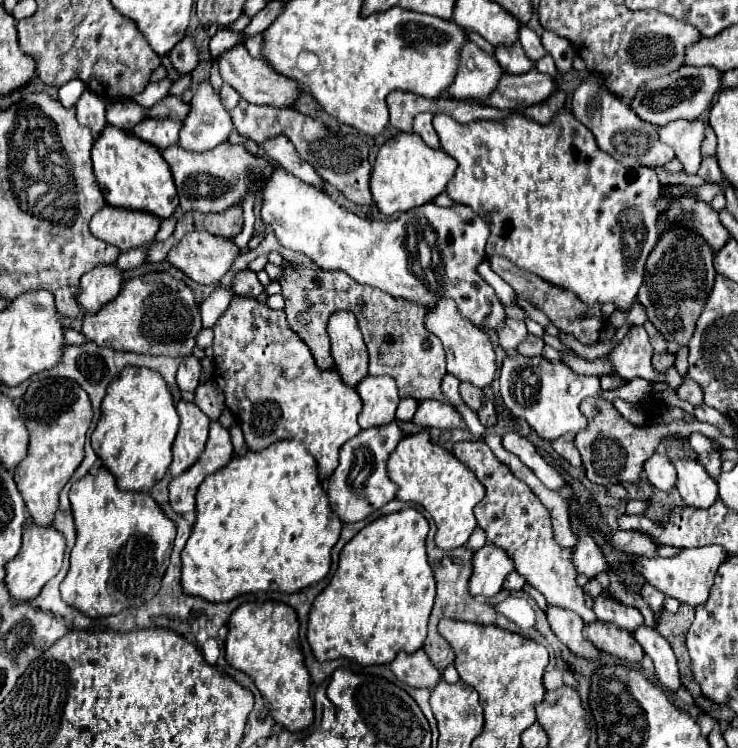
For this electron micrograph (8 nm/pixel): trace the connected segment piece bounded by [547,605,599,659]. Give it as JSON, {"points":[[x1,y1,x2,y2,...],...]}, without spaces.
{"points":[[547,605,547,619,553,633,561,639,563,645,569,647,573,655,583,659,599,659,599,651,583,637,583,621,575,613,555,605]]}

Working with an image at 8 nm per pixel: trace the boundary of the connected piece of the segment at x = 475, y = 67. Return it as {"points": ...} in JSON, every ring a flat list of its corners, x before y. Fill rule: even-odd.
{"points":[[465,43,461,51,461,65,457,69,455,81,449,87,449,95,453,99,485,103,493,89,497,89,501,75,503,69,497,65,493,55,481,51,475,43]]}

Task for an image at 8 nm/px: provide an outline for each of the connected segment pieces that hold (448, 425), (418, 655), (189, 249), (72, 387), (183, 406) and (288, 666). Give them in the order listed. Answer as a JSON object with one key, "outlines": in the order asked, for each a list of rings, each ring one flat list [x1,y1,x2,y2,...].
{"outlines":[[[421,401,419,409,413,417,413,423,421,427,437,427,437,429,467,429,461,415,443,401]],[[423,649,415,653,399,653,391,663,391,671,399,681,415,689,433,689,441,681,441,673,437,673,437,667,425,657]],[[193,231,187,233,177,245,173,245,173,249,167,255,167,261,171,261,177,269,181,269,187,277,191,277,197,283,217,285,239,255,241,249,233,241,225,241,225,237,211,235,209,231]],[[41,379,29,383,19,411,29,429,29,453,15,469,15,483,35,525,51,525,59,507,59,493,83,461,85,433,91,425,91,403,87,393,71,379]],[[183,399,177,403,177,413,181,417,181,427,173,441,173,463,169,467,173,477,187,471,199,459,201,451,205,449,211,423,195,403]],[[239,605,229,619,225,657,229,665,247,673,269,705,271,717,289,731,307,729,313,723,313,699,309,695,309,671,299,649,299,619,289,605]]]}

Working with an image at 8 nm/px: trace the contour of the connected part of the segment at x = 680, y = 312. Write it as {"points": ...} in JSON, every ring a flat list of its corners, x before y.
{"points":[[671,229,657,241,647,259,645,279,637,299,647,309,649,321,667,341,687,347,693,337,697,317,701,315,701,309,705,309,705,301,713,289,715,275,717,271,709,245,695,233]]}

